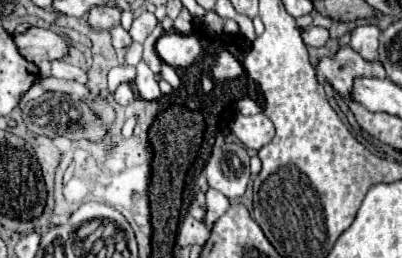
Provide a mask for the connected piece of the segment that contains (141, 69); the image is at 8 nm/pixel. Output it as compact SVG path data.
M140 62L136 66L136 80L134 80L134 86L138 90L138 94L144 98L144 100L158 100L162 94L160 94L160 88L158 88L158 82L156 82L156 76L154 72L146 66L146 62Z

